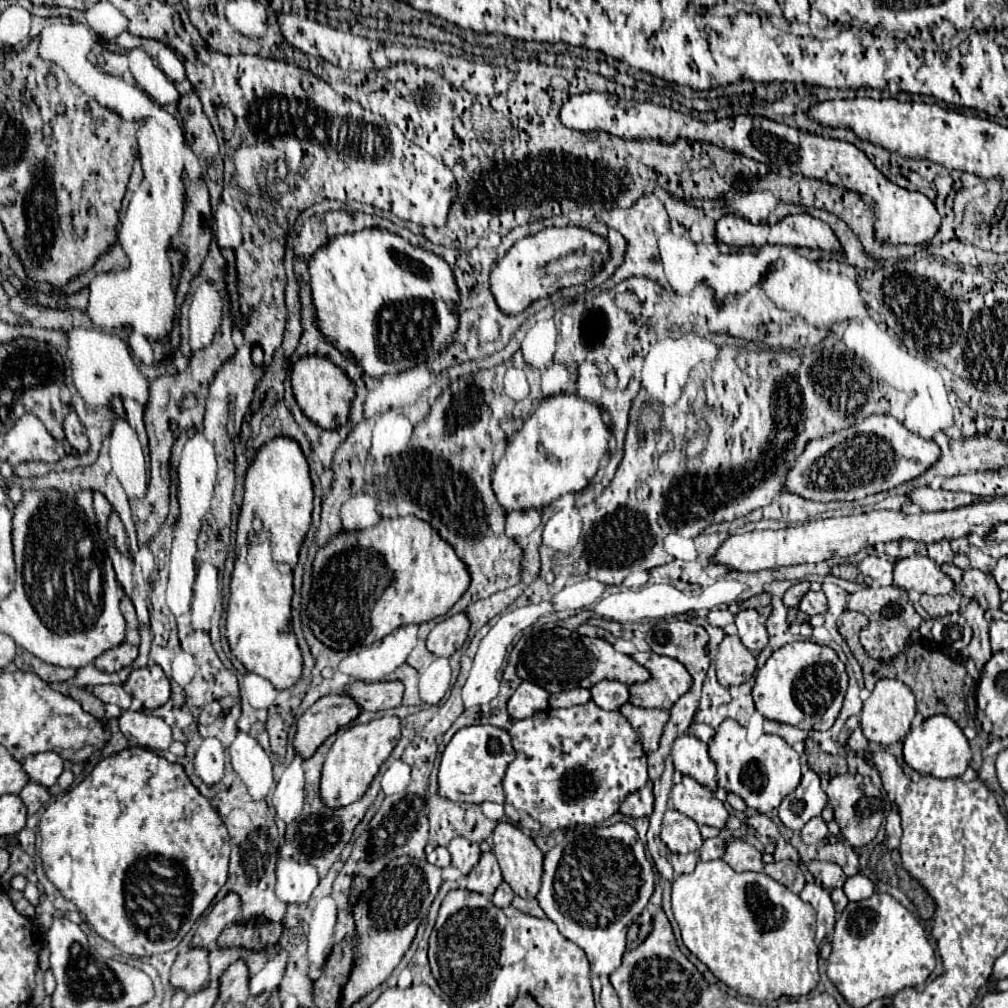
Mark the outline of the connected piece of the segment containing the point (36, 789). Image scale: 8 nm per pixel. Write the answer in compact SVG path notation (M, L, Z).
M27 783L27 785L21 789L19 797L21 797L21 801L23 801L25 807L27 807L27 815L37 813L37 811L51 799L49 789L43 787L43 785L37 785L37 783Z

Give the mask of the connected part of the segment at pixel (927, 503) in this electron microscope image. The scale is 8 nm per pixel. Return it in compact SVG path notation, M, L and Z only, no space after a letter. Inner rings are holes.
M919 487L909 495L909 501L915 505L921 505L925 511L947 511L963 505L971 505L983 497L971 495L971 493L953 493L945 489L931 489L931 487Z

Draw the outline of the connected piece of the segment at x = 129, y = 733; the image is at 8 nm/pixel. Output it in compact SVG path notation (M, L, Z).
M125 711L119 717L119 727L121 733L129 739L129 743L139 747L165 751L173 741L173 731L163 719L139 711Z

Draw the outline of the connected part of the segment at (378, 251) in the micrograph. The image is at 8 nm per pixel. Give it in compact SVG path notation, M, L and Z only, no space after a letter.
M369 227L357 233L333 237L309 261L313 303L321 333L343 353L351 355L367 375L383 377L415 367L419 359L427 361L433 353L433 329L437 331L437 351L455 339L459 327L457 305L459 289L449 263L423 247L411 245L403 237L385 229Z

